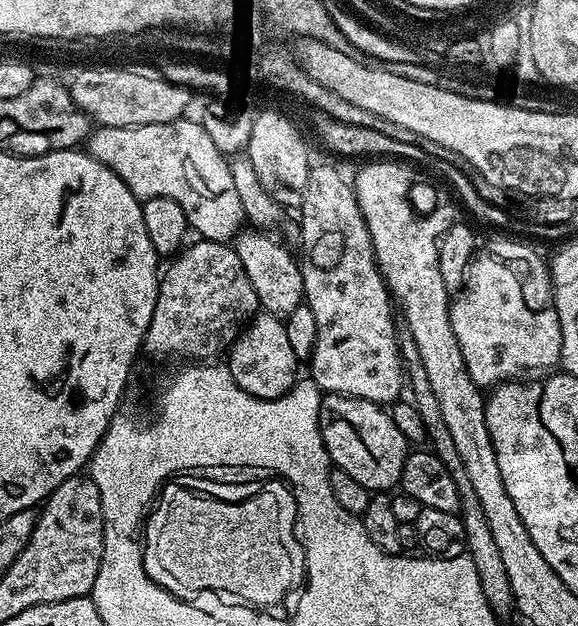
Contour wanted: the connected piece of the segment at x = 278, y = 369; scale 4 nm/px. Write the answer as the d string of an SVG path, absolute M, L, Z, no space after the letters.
M266 311L253 316L227 353L226 367L230 370L234 382L238 382L238 386L242 386L246 394L254 394L254 398L269 400L290 391L298 379L298 361L290 342L286 339L283 319Z

